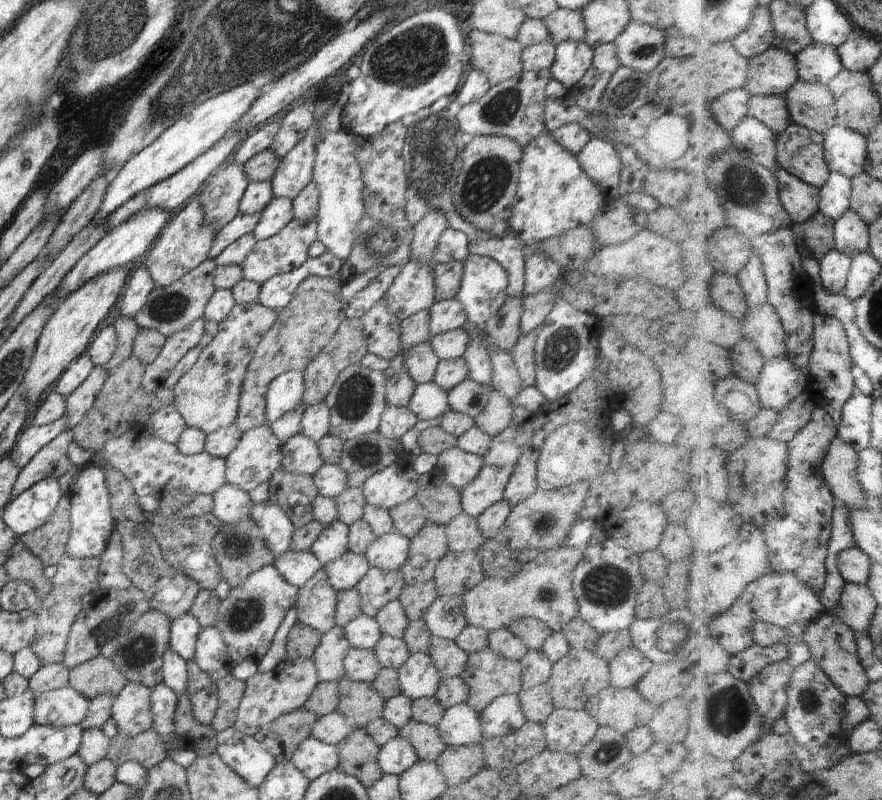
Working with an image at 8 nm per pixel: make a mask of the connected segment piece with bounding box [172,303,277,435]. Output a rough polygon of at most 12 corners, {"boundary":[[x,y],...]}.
{"boundary":[[237,304],[173,389],[186,427],[235,424],[276,311]]}

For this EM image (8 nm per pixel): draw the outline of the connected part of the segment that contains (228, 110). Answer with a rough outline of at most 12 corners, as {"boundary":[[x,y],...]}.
{"boundary":[[262,92],[198,104],[122,166],[94,224],[210,150]]}

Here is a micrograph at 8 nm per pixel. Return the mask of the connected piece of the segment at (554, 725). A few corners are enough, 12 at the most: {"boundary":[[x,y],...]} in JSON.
{"boundary":[[554,709],[547,750],[578,756],[598,726],[584,709]]}

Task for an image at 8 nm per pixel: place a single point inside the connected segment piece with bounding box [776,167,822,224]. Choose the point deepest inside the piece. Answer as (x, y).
(803, 200)

